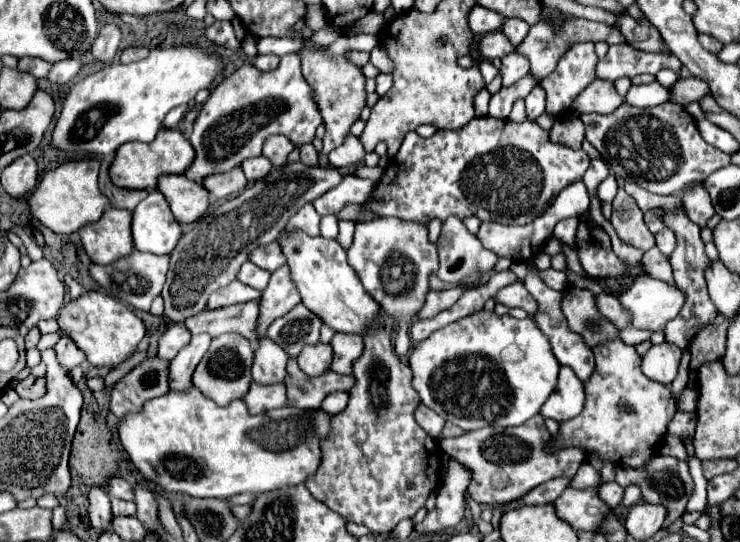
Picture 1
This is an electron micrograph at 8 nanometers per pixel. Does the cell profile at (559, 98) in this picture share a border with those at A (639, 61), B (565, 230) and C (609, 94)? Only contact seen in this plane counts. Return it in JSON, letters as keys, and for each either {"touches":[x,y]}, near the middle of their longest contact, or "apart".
{"A":{"touches":[595,69]},"B":"apart","C":{"touches":[580,93]}}

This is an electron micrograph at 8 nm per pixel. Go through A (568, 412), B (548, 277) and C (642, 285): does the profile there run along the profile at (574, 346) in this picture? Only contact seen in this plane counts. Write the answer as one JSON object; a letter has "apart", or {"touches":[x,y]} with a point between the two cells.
{"A":{"touches":[574,373]},"B":{"touches":[545,283]},"C":"apart"}

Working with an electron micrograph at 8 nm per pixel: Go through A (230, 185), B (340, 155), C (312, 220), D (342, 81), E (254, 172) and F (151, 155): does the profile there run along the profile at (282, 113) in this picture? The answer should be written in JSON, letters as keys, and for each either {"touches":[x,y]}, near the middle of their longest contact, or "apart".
{"A":{"touches":[220,173]},"B":"apart","C":"apart","D":{"touches":[310,88]},"E":{"touches":[249,159]},"F":{"touches":[192,149]}}

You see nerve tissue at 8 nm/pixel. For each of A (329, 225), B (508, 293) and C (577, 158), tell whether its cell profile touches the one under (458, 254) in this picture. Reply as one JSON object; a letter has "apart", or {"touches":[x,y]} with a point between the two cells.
{"A":"apart","B":"apart","C":{"touches":[453,216]}}

